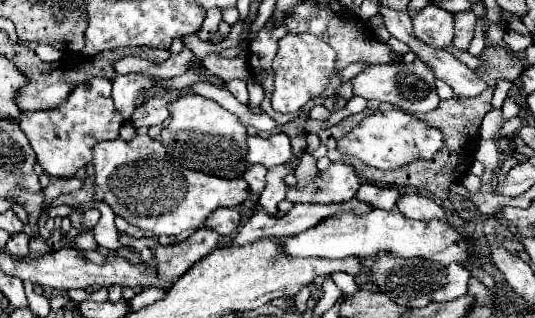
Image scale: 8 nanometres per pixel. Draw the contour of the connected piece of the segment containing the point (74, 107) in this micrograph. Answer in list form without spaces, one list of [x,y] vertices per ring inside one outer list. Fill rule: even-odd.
[[[92,78],[80,86],[76,86],[76,90],[70,94],[70,98],[52,110],[38,110],[38,112],[22,112],[20,118],[20,128],[26,134],[26,138],[30,140],[30,146],[34,148],[36,156],[38,156],[38,164],[44,168],[44,172],[48,176],[54,178],[72,178],[80,168],[84,168],[90,160],[92,160],[92,148],[96,146],[96,142],[104,142],[104,140],[116,140],[122,122],[120,112],[114,108],[112,96],[112,82],[106,78]]]

